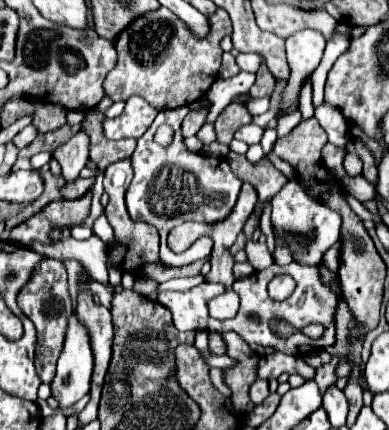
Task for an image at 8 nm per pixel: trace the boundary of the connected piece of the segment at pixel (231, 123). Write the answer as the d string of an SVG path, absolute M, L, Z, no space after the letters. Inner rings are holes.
M231 102L215 120L215 132L217 132L217 140L223 144L229 144L233 138L233 132L243 126L249 124L251 116L247 114L243 104L235 104Z

